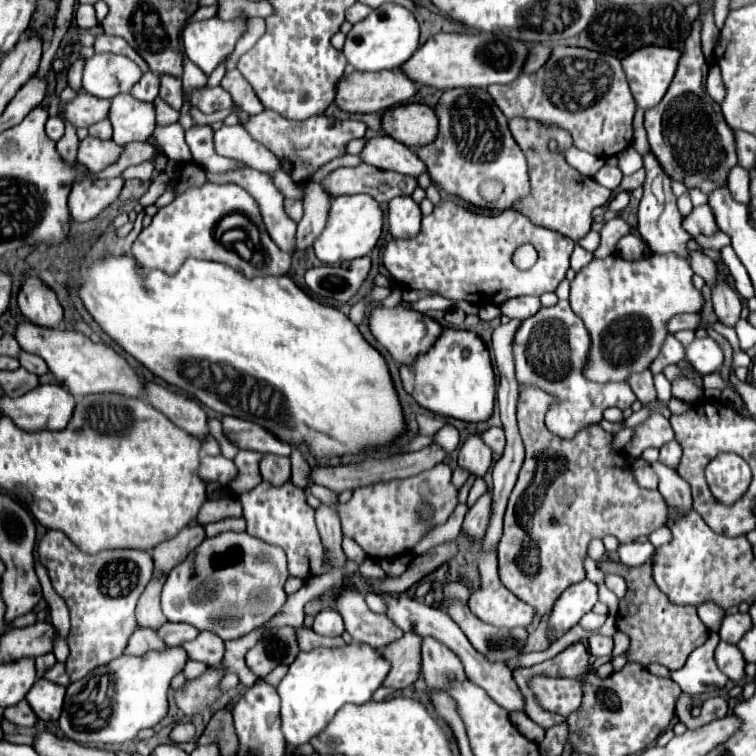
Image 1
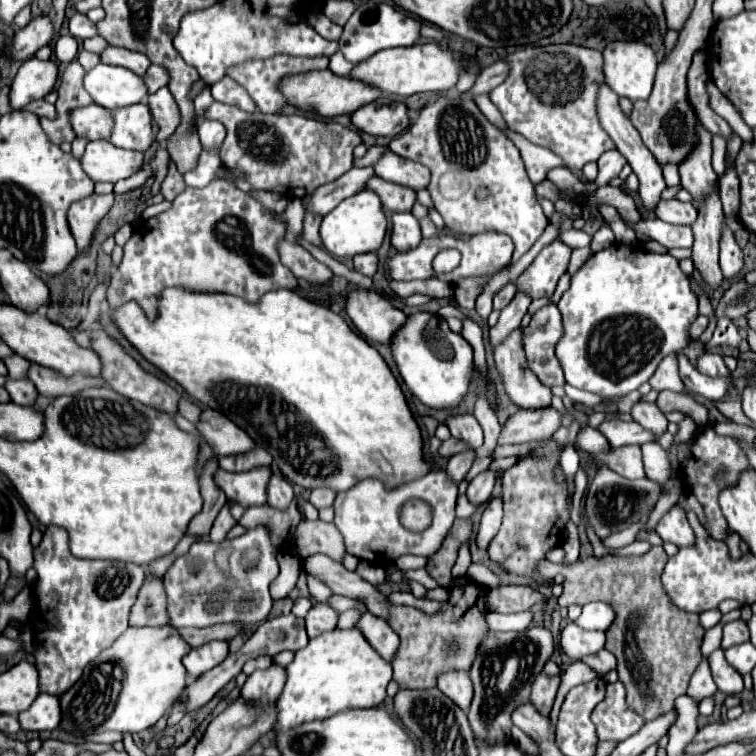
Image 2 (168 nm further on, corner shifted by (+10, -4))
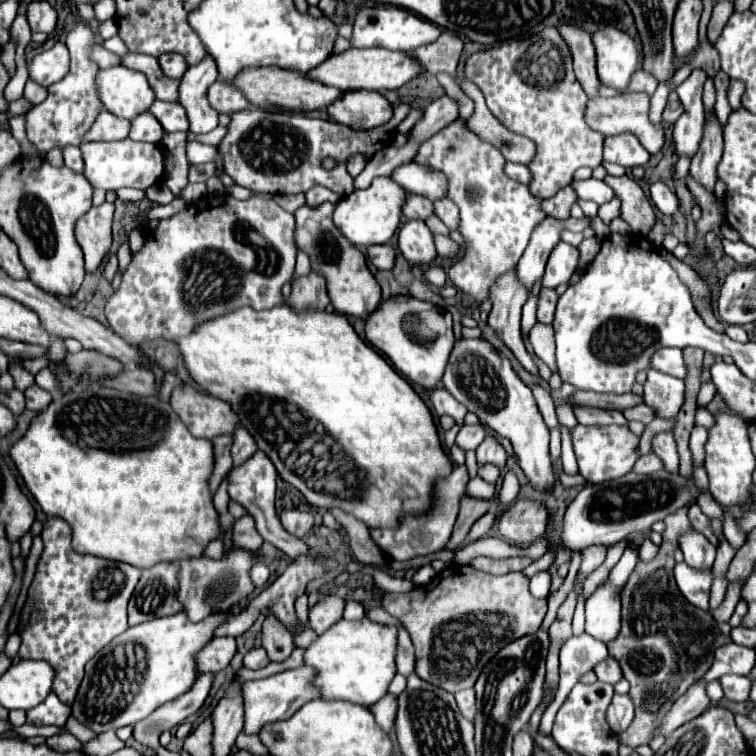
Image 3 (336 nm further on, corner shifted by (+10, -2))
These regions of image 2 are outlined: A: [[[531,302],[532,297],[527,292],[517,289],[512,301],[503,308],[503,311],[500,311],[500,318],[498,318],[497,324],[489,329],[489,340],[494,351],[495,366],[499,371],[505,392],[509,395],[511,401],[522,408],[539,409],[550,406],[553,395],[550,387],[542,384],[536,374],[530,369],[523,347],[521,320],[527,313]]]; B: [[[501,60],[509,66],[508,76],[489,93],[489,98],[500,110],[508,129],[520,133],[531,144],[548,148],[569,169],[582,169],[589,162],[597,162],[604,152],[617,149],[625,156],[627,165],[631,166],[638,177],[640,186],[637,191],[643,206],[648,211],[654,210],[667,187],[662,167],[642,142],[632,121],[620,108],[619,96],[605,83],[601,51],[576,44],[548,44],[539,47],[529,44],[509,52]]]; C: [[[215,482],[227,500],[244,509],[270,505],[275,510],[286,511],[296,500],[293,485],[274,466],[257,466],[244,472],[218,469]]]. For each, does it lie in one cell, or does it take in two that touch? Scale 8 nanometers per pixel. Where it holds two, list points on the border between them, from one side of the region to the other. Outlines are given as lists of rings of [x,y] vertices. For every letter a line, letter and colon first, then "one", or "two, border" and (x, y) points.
A: two, border (519, 327), (515, 327), (493, 347)
B: two, border (604, 83), (598, 87), (595, 96), (596, 115), (599, 125), (611, 139), (615, 148)
C: two, border (275, 471), (267, 484), (267, 504)

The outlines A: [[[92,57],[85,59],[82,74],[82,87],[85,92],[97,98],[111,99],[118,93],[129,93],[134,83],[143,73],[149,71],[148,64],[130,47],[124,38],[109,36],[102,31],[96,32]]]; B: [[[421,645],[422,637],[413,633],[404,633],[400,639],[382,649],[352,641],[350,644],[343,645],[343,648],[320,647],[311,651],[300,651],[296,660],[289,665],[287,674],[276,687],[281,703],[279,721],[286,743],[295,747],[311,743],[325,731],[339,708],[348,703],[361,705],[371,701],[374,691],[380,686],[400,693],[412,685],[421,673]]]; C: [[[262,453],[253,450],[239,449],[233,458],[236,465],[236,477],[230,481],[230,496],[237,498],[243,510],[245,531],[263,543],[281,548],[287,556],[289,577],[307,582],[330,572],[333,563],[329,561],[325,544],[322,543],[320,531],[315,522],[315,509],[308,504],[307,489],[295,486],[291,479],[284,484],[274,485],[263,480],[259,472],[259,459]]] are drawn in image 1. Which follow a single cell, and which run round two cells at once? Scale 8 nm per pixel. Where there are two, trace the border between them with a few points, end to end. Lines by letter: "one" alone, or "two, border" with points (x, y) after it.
A: two, border (95, 53), (111, 52), (125, 55), (143, 72)
B: two, border (379, 649), (379, 653), (390, 666), (385, 678), (380, 683), (381, 685)
C: two, border (263, 481), (248, 491), (244, 491), (238, 498)

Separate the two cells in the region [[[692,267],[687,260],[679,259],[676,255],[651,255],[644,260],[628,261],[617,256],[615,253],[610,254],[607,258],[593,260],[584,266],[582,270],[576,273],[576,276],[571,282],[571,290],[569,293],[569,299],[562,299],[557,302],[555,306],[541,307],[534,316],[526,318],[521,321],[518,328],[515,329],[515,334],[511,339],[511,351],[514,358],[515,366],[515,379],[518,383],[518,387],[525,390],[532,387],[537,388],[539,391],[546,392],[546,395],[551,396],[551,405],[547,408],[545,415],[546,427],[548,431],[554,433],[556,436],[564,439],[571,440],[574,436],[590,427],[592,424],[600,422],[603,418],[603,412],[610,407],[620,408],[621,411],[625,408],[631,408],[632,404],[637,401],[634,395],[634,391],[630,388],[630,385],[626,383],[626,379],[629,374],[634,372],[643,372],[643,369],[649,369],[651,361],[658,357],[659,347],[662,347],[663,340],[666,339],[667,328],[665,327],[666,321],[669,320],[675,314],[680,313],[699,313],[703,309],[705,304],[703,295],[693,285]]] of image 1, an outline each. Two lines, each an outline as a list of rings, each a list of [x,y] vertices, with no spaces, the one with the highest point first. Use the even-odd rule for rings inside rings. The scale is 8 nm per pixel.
[[[610,254],[607,258],[593,260],[576,273],[571,282],[569,304],[572,311],[590,331],[592,339],[589,363],[585,376],[593,381],[626,381],[629,374],[649,369],[651,361],[658,357],[659,347],[666,339],[666,321],[675,314],[699,313],[705,304],[703,295],[693,285],[692,267],[687,260],[676,255],[651,255],[644,260],[628,261]]]
[[[569,299],[559,300],[555,306],[541,307],[534,316],[521,321],[511,339],[515,379],[518,387],[523,390],[529,387],[537,388],[551,396],[551,405],[547,408],[545,415],[546,427],[548,427],[548,431],[564,440],[573,439],[578,432],[600,422],[603,419],[602,413],[607,408],[615,406],[623,411],[625,408],[631,408],[632,404],[637,401],[634,391],[626,381],[601,382],[590,380],[585,376],[585,366],[586,363],[589,363],[591,343],[590,331],[584,326],[580,317],[572,311]]]

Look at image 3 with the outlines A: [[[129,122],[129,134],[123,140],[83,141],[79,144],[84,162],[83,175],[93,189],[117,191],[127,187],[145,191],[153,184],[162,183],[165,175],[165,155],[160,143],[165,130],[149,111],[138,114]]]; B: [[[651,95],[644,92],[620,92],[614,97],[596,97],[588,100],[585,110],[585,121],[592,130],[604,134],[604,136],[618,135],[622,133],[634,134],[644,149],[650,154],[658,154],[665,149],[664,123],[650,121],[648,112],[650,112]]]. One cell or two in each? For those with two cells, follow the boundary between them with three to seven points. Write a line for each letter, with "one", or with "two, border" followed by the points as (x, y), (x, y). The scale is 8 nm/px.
A: two, border (128, 137), (144, 141), (159, 144)
B: one

